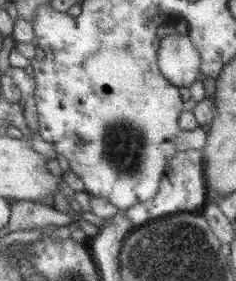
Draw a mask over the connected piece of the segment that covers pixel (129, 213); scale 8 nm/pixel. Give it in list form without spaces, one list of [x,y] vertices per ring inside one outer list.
[[[187,149],[187,151],[175,152],[163,170],[157,193],[146,202],[136,203],[134,206],[122,210],[123,214],[127,216],[129,223],[138,227],[149,220],[155,220],[168,214],[192,212],[199,209],[207,202],[203,168],[203,149]]]

